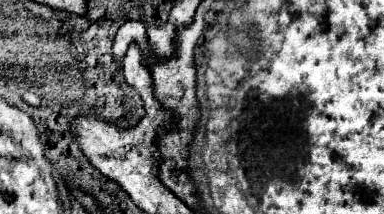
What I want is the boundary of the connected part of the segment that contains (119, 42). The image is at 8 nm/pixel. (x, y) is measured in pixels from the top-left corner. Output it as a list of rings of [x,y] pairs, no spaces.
[[[126,21],[114,39],[114,57],[124,59],[124,53],[130,43],[138,43],[142,51],[148,53],[148,39],[146,39],[146,25],[140,21]]]

